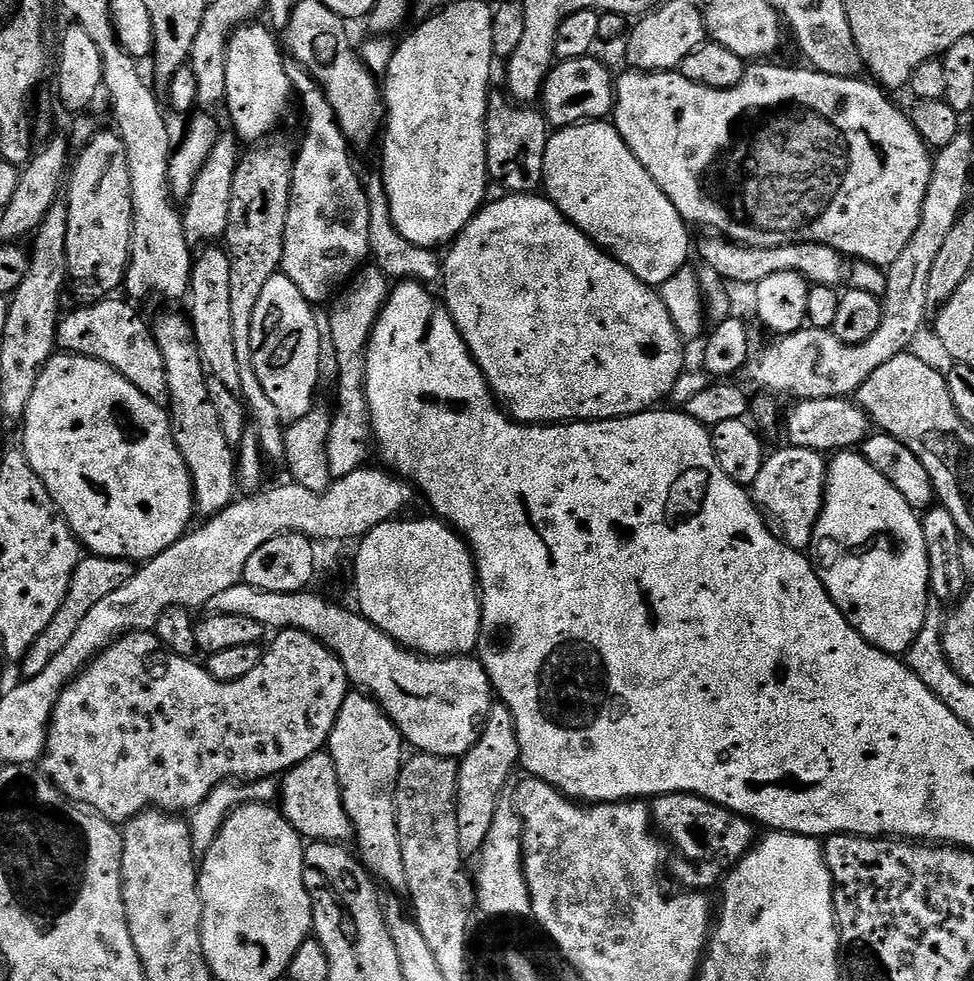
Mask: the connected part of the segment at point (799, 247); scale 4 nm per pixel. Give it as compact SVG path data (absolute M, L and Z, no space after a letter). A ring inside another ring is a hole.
M708 234L700 244L699 259L711 269L718 270L722 279L729 285L748 284L754 286L762 282L762 278L770 278L770 274L786 274L801 272L809 285L820 285L835 289L846 280L846 260L830 246L822 246L818 242L805 244L786 244L777 248L747 248L744 244L735 244L719 234Z

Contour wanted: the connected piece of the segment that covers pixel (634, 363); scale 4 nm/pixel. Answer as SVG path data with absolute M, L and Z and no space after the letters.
M504 194L501 195L501 197L501 200L494 201L495 199L493 199L491 202L485 203L478 215L465 226L462 230L462 234L457 236L447 249L447 252L449 251L448 257L445 255L442 260L442 285L444 284L444 296L442 295L442 300L447 307L449 314L454 318L454 322L458 326L458 330L466 342L466 346L472 351L472 357L478 362L482 374L487 378L488 384L492 387L492 395L496 397L504 411L508 413L509 417L515 420L518 424L526 424L529 426L571 424L578 420L617 420L619 416L632 416L636 412L647 412L655 409L657 405L659 405L656 403L658 403L663 396L664 399L671 397L674 382L678 382L680 373L685 371L686 368L686 364L684 364L684 348L686 348L686 344L685 341L681 340L678 330L674 326L674 318L670 318L670 310L666 310L666 306L662 302L659 291L657 291L653 285L641 282L641 280L639 280L629 268L622 266L615 258L613 258L613 256L609 256L607 252L597 248L595 242L589 240L586 233L579 232L579 230L577 230L577 228L573 226L573 224L571 224L570 221L559 212L559 210L557 210L556 205L543 195Z

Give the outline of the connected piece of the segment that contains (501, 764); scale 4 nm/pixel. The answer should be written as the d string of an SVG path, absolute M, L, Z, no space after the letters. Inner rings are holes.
M503 702L493 703L478 742L458 763L458 842L465 857L476 858L486 842L486 834L490 834L490 826L494 826L494 814L505 795L504 787L520 764L518 730Z

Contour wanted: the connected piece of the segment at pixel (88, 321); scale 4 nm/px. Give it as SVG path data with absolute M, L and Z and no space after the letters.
M100 300L89 308L80 308L77 312L70 313L69 316L67 313L56 331L57 349L64 354L106 362L106 366L118 370L118 374L138 386L138 390L142 390L146 398L161 406L167 405L166 362L162 362L162 350L158 350L158 342L152 337L149 321L140 317L140 312L136 309L139 307L124 300Z

